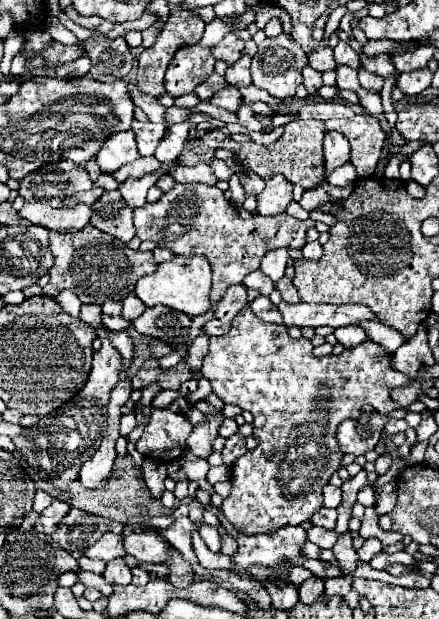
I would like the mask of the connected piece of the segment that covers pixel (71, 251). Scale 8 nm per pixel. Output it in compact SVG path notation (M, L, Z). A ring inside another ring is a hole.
M86 224L78 232L54 232L50 230L50 252L54 256L54 266L48 270L50 282L42 288L46 296L58 296L62 290L72 290L84 304L104 304L106 300L124 300L134 292L138 278L154 272L156 262L152 252L134 252L122 240L114 240L106 232L100 232L92 224Z

